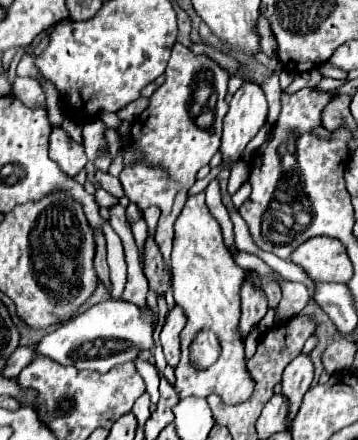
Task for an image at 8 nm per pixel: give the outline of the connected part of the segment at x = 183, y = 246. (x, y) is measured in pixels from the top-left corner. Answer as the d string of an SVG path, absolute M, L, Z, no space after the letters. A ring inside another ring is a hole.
M205 193L191 195L175 221L175 241L171 253L171 269L175 273L173 289L175 301L185 309L187 325L181 331L181 361L175 367L175 389L181 399L185 397L207 397L211 393L219 395L225 403L243 403L253 395L253 377L247 371L245 341L239 331L241 321L241 285L245 281L245 271L235 265L229 249L223 245L221 227L211 217L205 205ZM213 331L219 339L221 353L219 359L207 367L199 369L189 357L189 349L197 333Z

